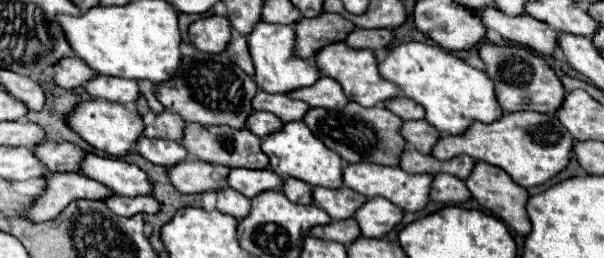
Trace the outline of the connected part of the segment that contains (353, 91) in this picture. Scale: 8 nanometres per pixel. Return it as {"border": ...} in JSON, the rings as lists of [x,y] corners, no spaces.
{"border":[[[332,43],[324,49],[320,49],[320,53],[316,53],[316,65],[320,67],[320,71],[324,75],[336,79],[342,85],[342,89],[350,101],[356,101],[364,107],[374,107],[378,103],[384,103],[384,101],[400,95],[400,89],[378,73],[376,55],[370,49],[352,49],[346,43]]]}

